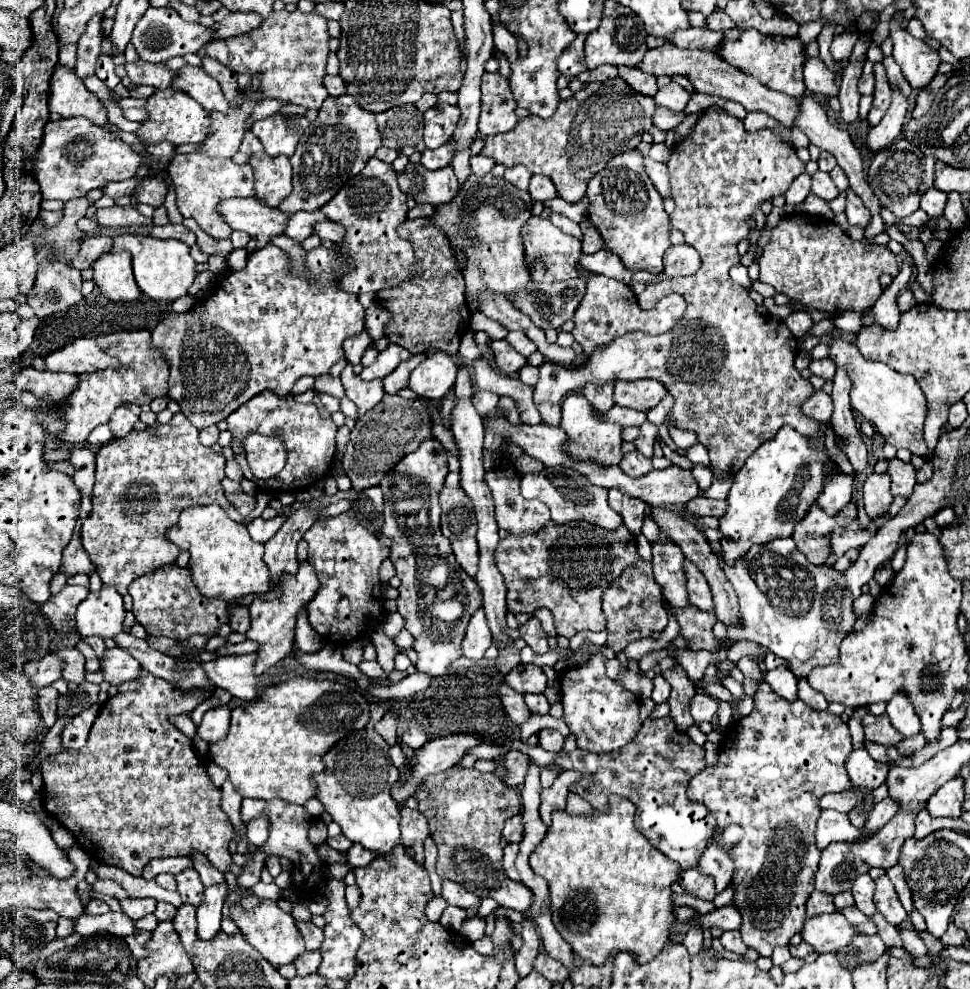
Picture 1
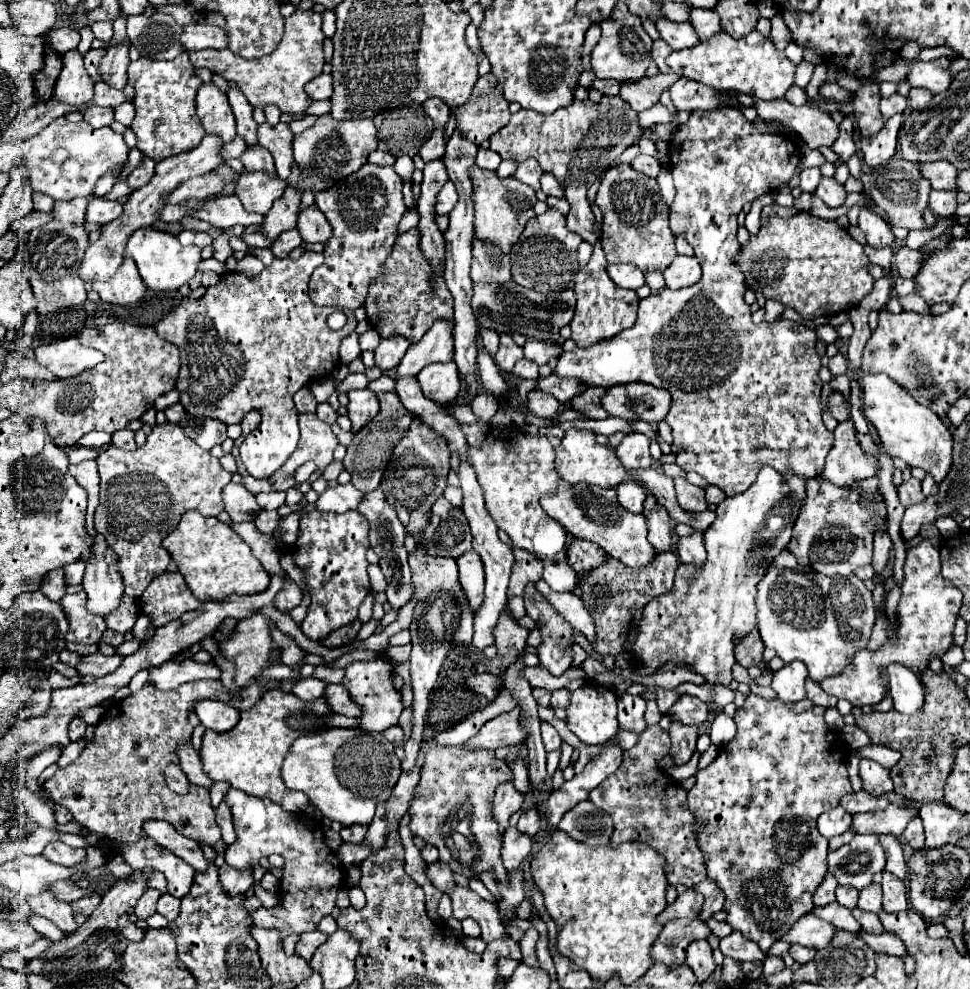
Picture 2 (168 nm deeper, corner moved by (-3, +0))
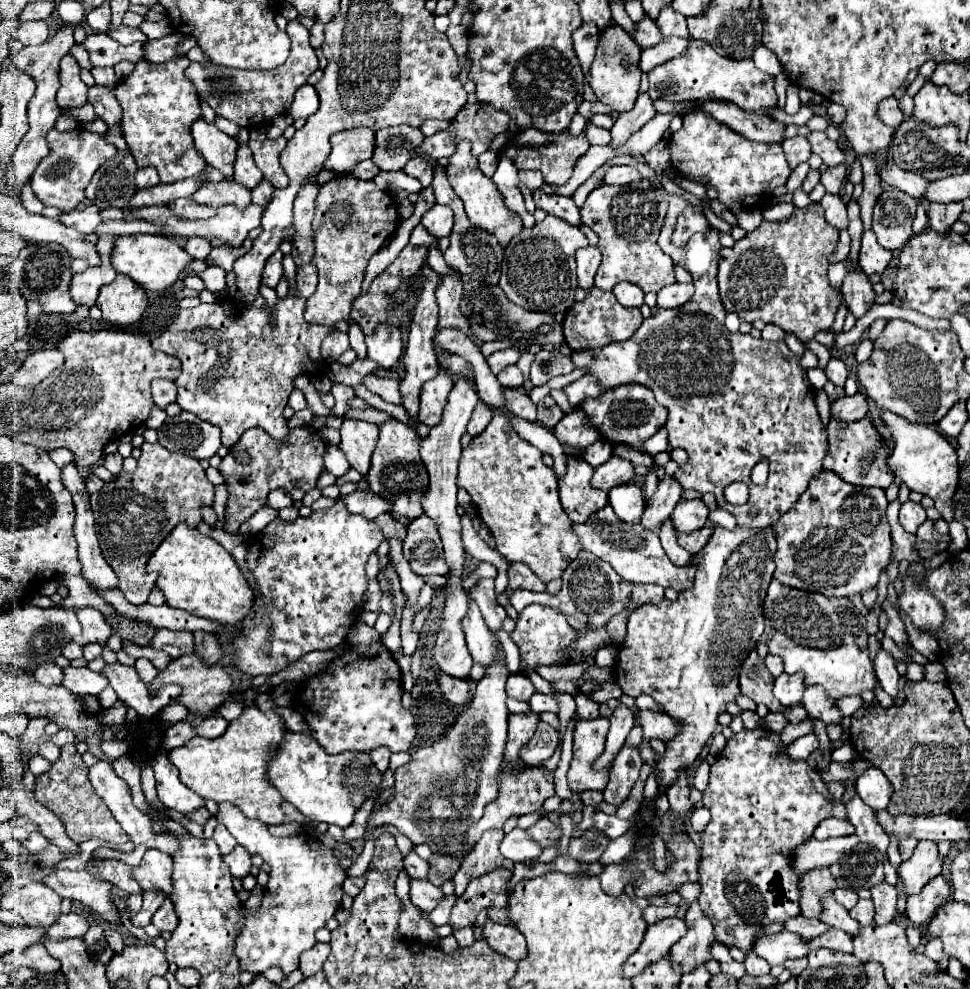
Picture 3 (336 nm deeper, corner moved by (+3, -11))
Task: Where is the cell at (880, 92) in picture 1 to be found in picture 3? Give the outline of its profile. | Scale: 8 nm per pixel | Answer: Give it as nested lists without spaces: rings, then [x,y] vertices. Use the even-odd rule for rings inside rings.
[[[886,98],[886,100],[882,100],[880,106],[878,106],[878,116],[880,116],[880,120],[882,120],[884,124],[888,124],[888,126],[892,126],[892,128],[900,126],[900,122],[904,120],[904,116],[902,116],[902,112],[900,112],[900,108],[898,108],[898,100],[896,100],[896,98]]]

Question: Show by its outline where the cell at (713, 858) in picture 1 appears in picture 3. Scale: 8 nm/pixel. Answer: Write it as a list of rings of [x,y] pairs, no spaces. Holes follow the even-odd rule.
[[[698,902],[690,904],[684,922],[688,926],[688,932],[670,948],[670,952],[672,952],[672,960],[682,966],[682,972],[690,972],[692,968],[712,958],[710,942],[714,940],[714,930],[712,930],[712,922],[704,918],[704,912],[700,910]]]

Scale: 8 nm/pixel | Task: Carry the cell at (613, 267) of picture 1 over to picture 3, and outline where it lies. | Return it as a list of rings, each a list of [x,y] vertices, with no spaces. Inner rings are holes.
[[[618,282],[612,292],[622,306],[642,306],[644,302],[644,292],[632,282]]]

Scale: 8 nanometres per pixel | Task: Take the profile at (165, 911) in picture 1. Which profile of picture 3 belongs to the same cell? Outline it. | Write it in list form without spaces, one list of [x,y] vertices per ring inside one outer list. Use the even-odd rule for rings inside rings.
[[[166,898],[164,904],[162,904],[162,906],[156,910],[156,914],[152,916],[152,924],[154,924],[160,932],[166,932],[166,930],[172,932],[172,930],[176,928],[176,922],[178,922],[178,918],[176,918],[172,900]]]

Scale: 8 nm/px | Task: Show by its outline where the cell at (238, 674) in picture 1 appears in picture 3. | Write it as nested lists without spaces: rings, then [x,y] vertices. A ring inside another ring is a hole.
[[[110,664],[104,670],[104,676],[110,680],[110,686],[116,690],[118,698],[132,706],[142,722],[152,720],[162,706],[168,706],[180,696],[180,686],[162,686],[160,690],[152,690],[150,684],[142,682],[134,666]]]

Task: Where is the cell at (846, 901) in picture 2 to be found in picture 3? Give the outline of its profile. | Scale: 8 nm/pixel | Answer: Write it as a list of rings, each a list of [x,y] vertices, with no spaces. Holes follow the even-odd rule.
[[[836,888],[834,890],[834,898],[838,904],[842,904],[846,910],[852,910],[858,902],[858,894],[852,892],[852,890],[842,890],[842,888]]]

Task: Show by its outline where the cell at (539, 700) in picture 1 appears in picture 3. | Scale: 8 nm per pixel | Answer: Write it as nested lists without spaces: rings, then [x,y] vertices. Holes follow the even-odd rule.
[[[536,692],[532,698],[530,698],[530,706],[536,714],[540,712],[558,712],[558,704],[552,696],[546,696],[546,694],[540,694]]]

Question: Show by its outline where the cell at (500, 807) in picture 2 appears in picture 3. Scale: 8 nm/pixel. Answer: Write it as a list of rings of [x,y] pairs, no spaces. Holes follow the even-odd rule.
[[[486,830],[482,834],[482,838],[476,842],[474,850],[468,854],[468,858],[462,860],[460,870],[452,878],[454,894],[464,894],[464,890],[472,878],[478,878],[478,876],[502,866],[502,854],[498,850],[498,844],[502,838],[504,838],[504,830]]]

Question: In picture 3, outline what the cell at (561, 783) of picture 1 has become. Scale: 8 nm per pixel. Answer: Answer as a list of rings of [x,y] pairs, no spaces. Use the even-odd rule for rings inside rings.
[[[626,706],[616,708],[614,714],[610,716],[610,732],[608,732],[608,738],[606,738],[606,750],[592,766],[596,772],[610,770],[610,766],[614,764],[614,758],[618,756],[618,752],[620,752],[626,736],[630,734],[632,726],[634,726],[632,710],[626,708]]]

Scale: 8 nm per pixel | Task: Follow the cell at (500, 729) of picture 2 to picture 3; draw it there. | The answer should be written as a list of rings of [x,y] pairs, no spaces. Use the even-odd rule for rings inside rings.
[[[510,714],[510,728],[508,728],[508,742],[504,750],[506,762],[520,762],[520,750],[532,738],[536,724],[540,722],[538,714]]]

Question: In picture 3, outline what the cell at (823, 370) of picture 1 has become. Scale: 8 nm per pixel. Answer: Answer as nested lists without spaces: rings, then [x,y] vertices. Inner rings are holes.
[[[832,358],[832,360],[828,362],[828,366],[826,366],[824,372],[826,372],[828,380],[834,382],[836,386],[844,386],[844,382],[846,382],[846,378],[848,378],[846,364],[844,364],[842,360],[836,360],[836,358]]]

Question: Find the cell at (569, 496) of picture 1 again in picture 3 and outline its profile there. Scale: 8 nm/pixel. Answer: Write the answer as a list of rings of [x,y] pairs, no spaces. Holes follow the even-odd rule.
[[[606,504],[600,512],[596,512],[586,524],[572,524],[572,532],[580,538],[580,546],[582,550],[598,556],[600,560],[608,562],[626,582],[634,582],[634,584],[660,584],[664,588],[672,586],[678,592],[692,588],[692,576],[694,576],[694,568],[690,566],[674,566],[664,548],[660,546],[658,534],[656,532],[646,532],[640,526],[640,534],[632,532],[634,526],[620,522],[620,518],[616,518],[614,510],[610,504]]]

